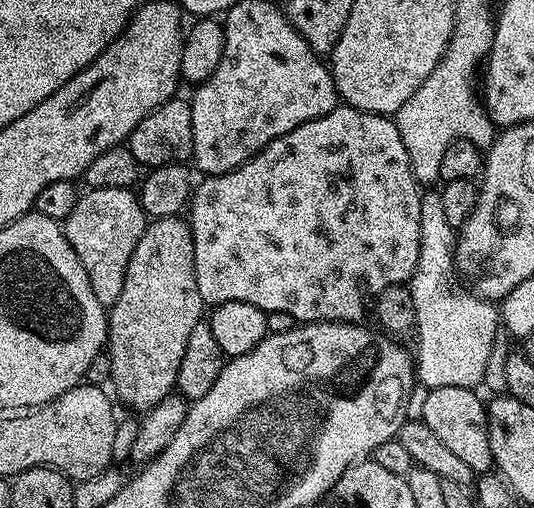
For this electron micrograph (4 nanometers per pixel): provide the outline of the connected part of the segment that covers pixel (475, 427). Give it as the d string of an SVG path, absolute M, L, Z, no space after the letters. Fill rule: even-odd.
M443 386L428 390L426 396L426 405L422 407L422 419L426 427L430 428L438 439L450 448L451 452L459 457L472 469L476 476L483 476L493 469L492 448L490 436L488 435L488 411L486 409L485 399L480 399L476 395L477 391L472 388L454 388L453 386Z

